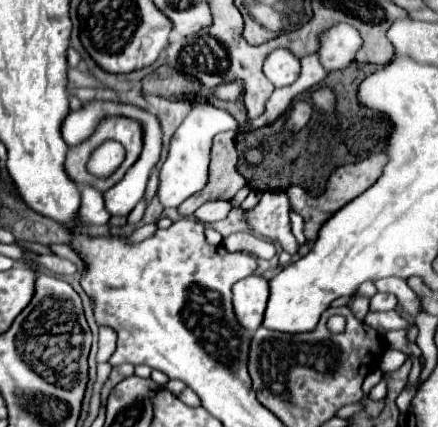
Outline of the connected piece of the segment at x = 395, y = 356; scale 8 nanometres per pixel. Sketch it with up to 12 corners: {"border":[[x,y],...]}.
{"border":[[388,348],[379,369],[383,373],[401,367],[407,358],[403,352]]}

